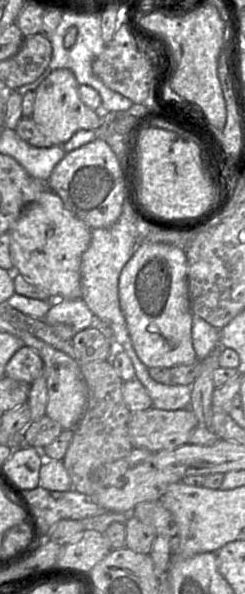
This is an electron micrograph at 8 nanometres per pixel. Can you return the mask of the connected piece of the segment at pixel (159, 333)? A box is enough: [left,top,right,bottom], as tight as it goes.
[119,242,197,368]

